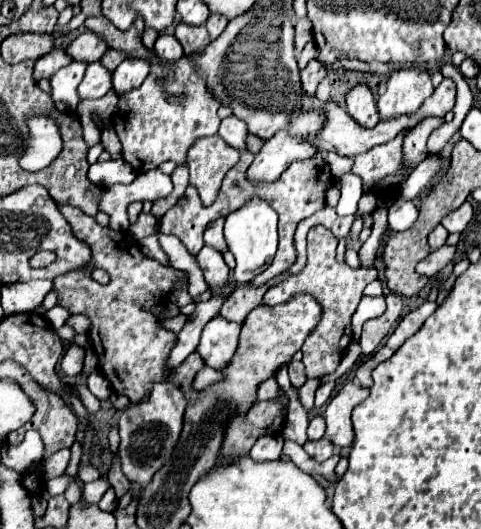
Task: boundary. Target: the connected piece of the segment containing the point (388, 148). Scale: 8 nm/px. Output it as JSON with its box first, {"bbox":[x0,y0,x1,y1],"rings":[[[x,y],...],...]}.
{"bbox":[352,133,406,193],"rings":[[[400,133],[400,137],[376,145],[374,149],[358,155],[354,159],[354,167],[352,173],[362,177],[364,183],[364,191],[372,193],[376,191],[378,183],[388,177],[388,175],[402,175],[406,171],[404,167],[404,151],[402,151],[402,143],[404,143],[406,133]]]}

